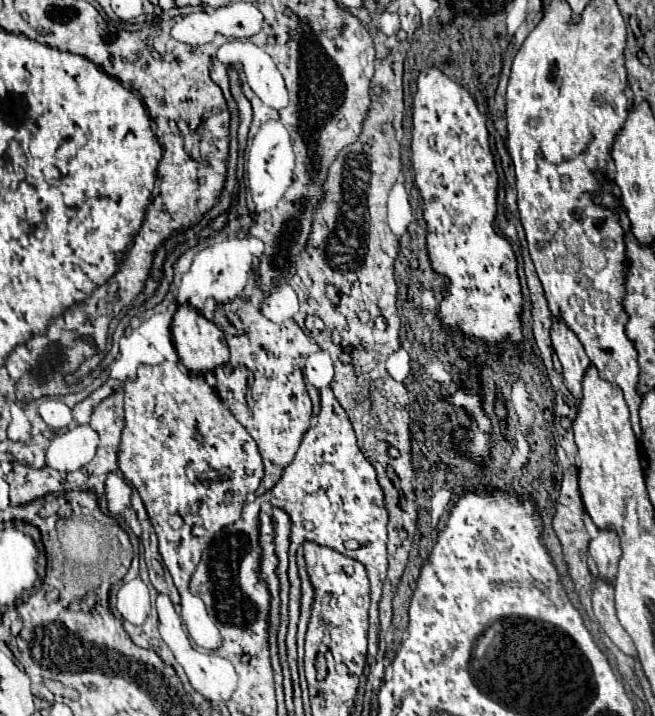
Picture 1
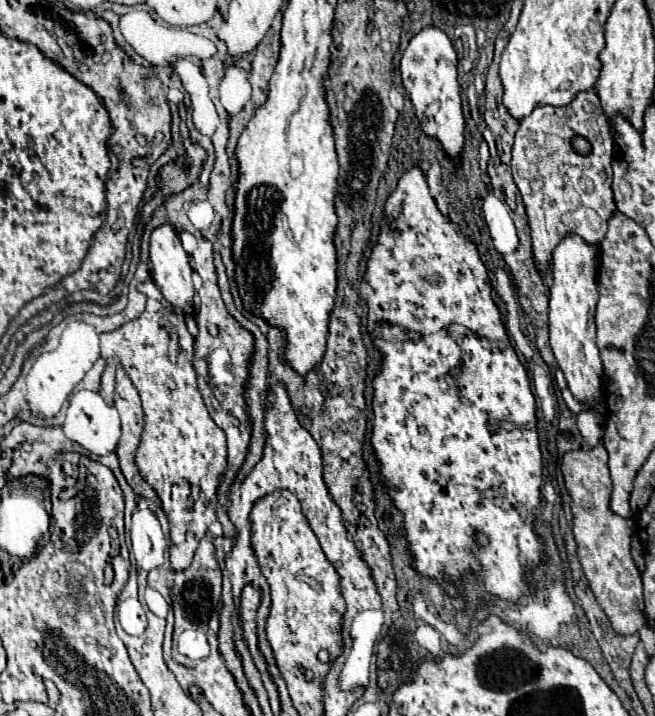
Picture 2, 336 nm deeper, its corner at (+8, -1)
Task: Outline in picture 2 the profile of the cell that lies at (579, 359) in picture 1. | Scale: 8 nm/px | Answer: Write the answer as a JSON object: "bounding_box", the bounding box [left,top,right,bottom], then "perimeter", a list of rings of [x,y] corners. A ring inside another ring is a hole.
{"bounding_box":[512,91,616,271],"perimeter":[[[580,91],[576,97],[564,105],[564,107],[552,107],[552,105],[538,105],[532,109],[530,115],[520,119],[520,127],[516,131],[514,147],[512,147],[512,177],[516,181],[516,187],[522,193],[526,213],[530,219],[532,229],[532,251],[534,259],[540,271],[548,271],[548,261],[552,257],[552,249],[556,247],[556,241],[564,237],[564,233],[580,233],[586,241],[592,241],[592,245],[598,245],[604,239],[608,217],[616,211],[614,197],[612,197],[612,149],[614,141],[608,133],[608,119],[604,115],[604,109],[600,105],[600,99],[596,91]],[[582,135],[588,137],[592,143],[592,153],[588,157],[580,157],[572,151],[572,137]]]}

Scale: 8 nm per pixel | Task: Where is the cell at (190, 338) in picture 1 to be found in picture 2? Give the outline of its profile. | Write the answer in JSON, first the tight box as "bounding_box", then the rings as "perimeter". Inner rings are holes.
{"bounding_box":[150,223,194,311],"perimeter":[[[164,223],[156,227],[150,235],[150,261],[152,261],[152,277],[158,283],[164,299],[172,305],[176,311],[186,311],[194,303],[194,285],[192,285],[192,267],[190,267],[190,257],[184,251],[178,231],[170,225]]]}

